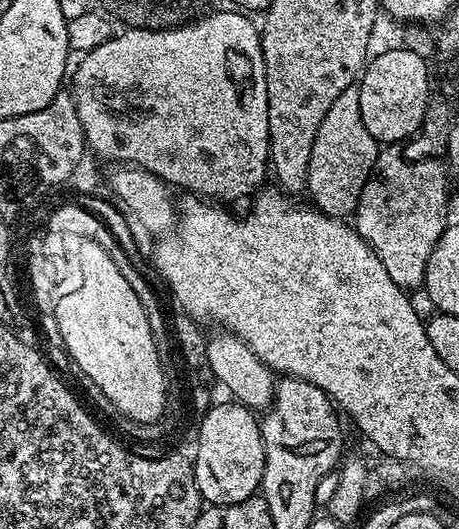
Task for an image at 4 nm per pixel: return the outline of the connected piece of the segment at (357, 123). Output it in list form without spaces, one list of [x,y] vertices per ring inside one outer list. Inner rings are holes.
[[[354,84],[331,103],[319,127],[319,135],[315,135],[307,190],[308,196],[313,196],[312,204],[330,217],[348,218],[356,210],[359,195],[376,166],[378,152],[379,143],[371,131],[363,127],[363,115],[359,115],[359,91]]]

